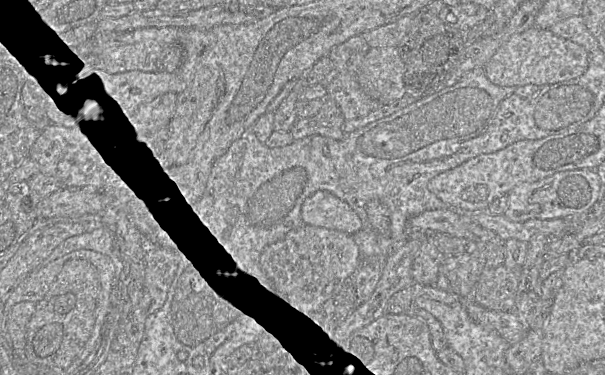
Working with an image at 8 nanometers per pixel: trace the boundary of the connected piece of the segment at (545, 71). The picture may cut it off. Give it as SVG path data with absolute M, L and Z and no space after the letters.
M532 27L512 36L483 66L487 78L497 86L512 87L528 84L548 85L582 76L589 66L585 48L561 38L550 29Z

